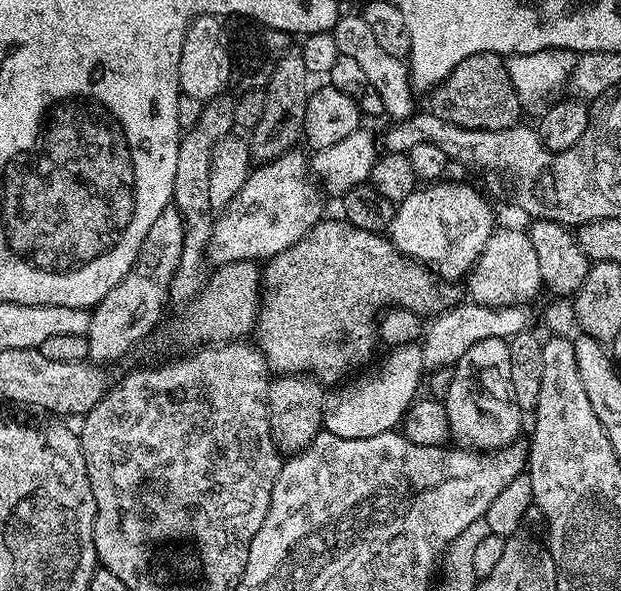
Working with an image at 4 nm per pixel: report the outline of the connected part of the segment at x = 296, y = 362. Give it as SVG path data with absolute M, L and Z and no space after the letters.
M321 219L305 237L294 243L294 247L286 247L286 251L267 258L262 269L254 344L263 353L273 374L303 373L315 377L325 387L332 387L351 378L373 360L381 311L399 307L421 315L435 315L452 308L458 297L455 284L437 279L419 261L409 261L392 246L387 236L362 231L343 219L328 220Z

